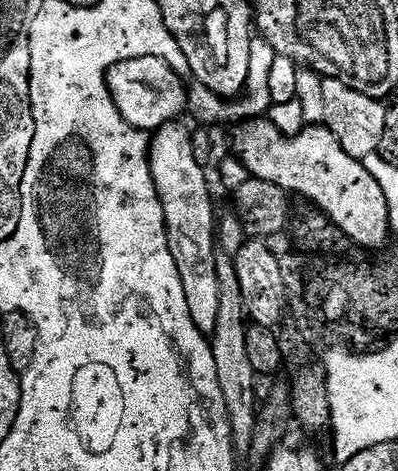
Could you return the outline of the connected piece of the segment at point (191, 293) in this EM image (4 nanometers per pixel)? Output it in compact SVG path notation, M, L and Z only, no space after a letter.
M178 124L161 125L153 134L148 145L150 170L164 207L168 247L172 251L172 259L176 259L180 283L184 283L188 315L201 333L210 335L214 332L220 311L220 275L216 267L220 249L216 244L214 201L210 198L210 185L206 182L207 170L193 155L191 130Z

